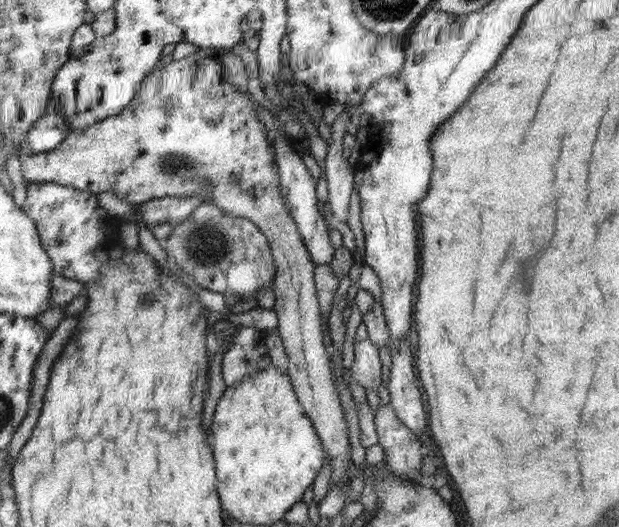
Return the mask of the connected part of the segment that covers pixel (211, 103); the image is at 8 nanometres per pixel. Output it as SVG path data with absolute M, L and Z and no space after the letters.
M197 47L194 54L190 54L180 60L172 60L162 67L153 69L145 77L145 80L142 81L132 102L121 111L121 114L110 116L100 122L94 122L85 128L72 129L63 139L63 142L61 142L57 148L54 148L49 152L43 152L40 154L21 154L21 171L25 182L54 183L60 186L73 188L77 191L91 192L96 196L101 192L111 190L115 192L115 195L117 195L120 200L134 205L140 205L151 200L166 197L187 197L197 195L197 193L201 193L205 187L213 187L213 189L217 190L217 200L207 199L205 200L205 203L211 203L218 206L223 211L223 214L227 216L245 218L259 228L259 231L267 237L274 261L276 262L276 275L272 288L273 291L275 291L275 297L277 297L277 300L273 310L278 316L278 331L288 356L289 365L287 374L290 376L293 390L295 391L299 402L303 405L305 414L311 419L311 422L314 424L313 428L315 432L317 432L317 436L319 436L319 439L322 440L324 452L330 454L331 459L333 460L333 481L331 481L330 486L343 489L346 494L346 504L348 504L349 502L352 502L351 498L347 496L347 492L350 490L349 484L351 481L347 471L347 460L351 459L349 432L345 421L345 415L343 414L343 407L341 407L341 401L339 400L338 391L335 389L335 385L333 384L334 371L329 366L329 361L327 359L328 354L327 351L325 351L325 345L323 345L323 333L321 326L323 326L324 323L324 316L320 309L319 300L316 294L316 284L314 283L315 264L312 262L311 255L308 253L302 237L299 236L299 230L297 230L297 226L295 226L295 220L291 220L291 217L287 214L288 210L285 201L283 200L283 196L281 196L281 190L279 190L279 172L276 166L275 153L273 154L273 152L275 152L275 148L271 145L269 137L267 137L265 125L263 125L263 123L261 123L259 118L255 115L258 106L260 105L257 101L255 101L255 99L253 99L251 93L245 94L240 92L235 85L232 85L232 82L228 81L226 69L221 57L208 54L206 49Z

